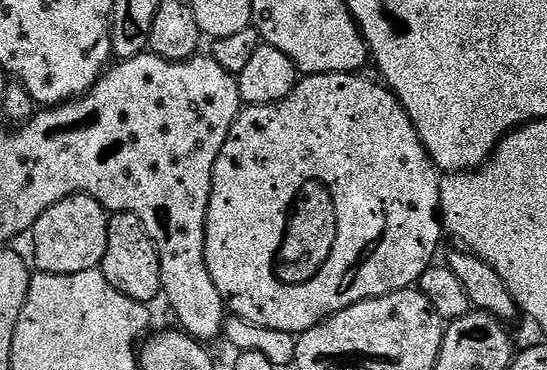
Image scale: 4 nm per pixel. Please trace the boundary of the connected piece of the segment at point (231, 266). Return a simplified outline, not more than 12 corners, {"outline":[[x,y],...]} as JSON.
{"outline":[[396,94],[241,108],[204,258],[299,335],[413,288],[441,174]]}

